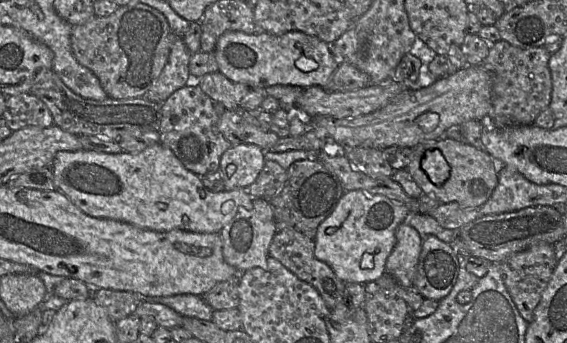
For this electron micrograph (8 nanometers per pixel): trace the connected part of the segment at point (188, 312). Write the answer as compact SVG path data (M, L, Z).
M134 294L136 299L145 302L154 302L166 305L183 317L194 317L205 321L210 321L213 315L213 309L205 302L202 296L193 294L178 294L171 296L145 296L142 294Z

